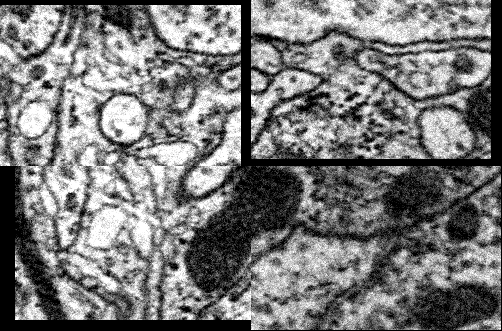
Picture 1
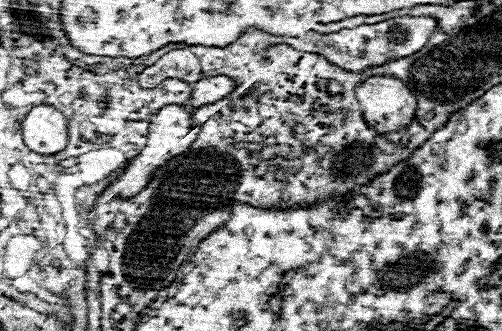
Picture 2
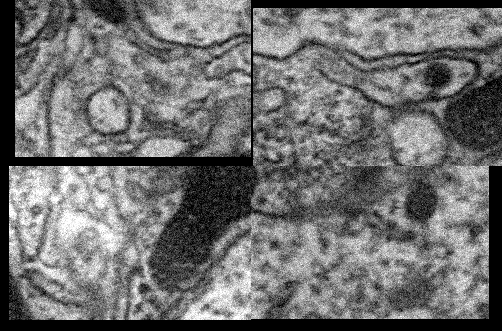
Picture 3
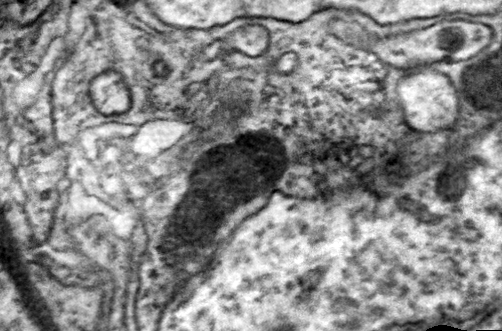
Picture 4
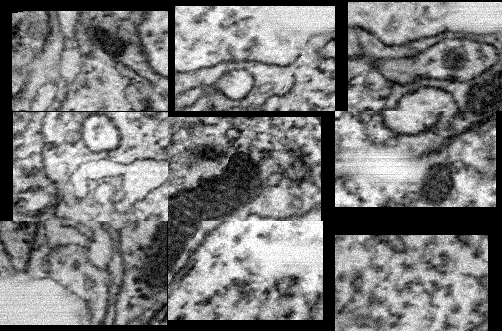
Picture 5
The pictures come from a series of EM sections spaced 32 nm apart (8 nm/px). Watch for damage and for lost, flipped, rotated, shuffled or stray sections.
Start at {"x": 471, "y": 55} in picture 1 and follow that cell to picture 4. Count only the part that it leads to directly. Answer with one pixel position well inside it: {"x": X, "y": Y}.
{"x": 448, "y": 41}

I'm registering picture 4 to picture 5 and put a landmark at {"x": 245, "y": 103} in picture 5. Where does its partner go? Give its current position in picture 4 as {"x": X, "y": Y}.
{"x": 261, "y": 60}

